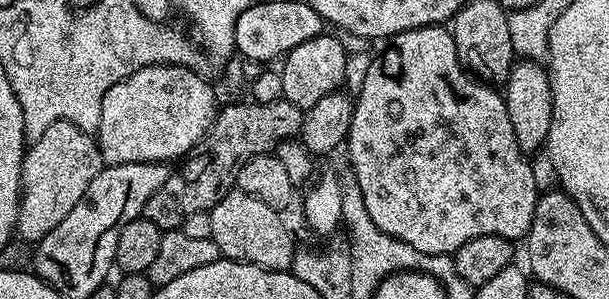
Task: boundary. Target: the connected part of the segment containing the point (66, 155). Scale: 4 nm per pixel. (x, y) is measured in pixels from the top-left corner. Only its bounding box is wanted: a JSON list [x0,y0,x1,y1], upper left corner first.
[16,121,102,243]

